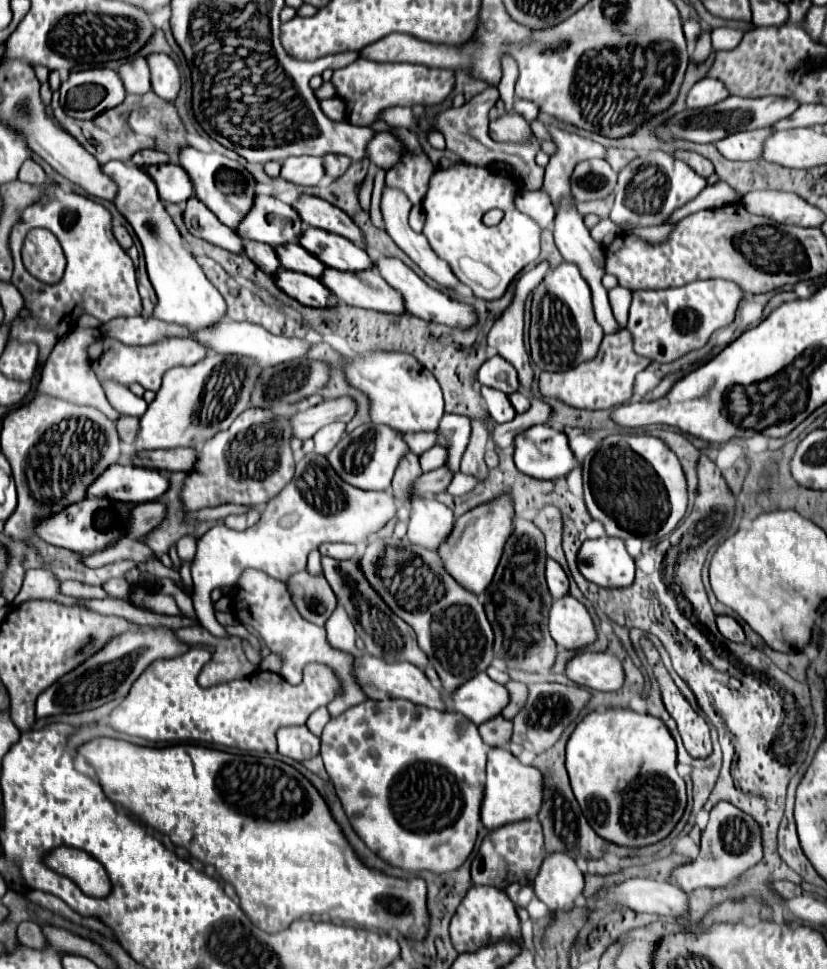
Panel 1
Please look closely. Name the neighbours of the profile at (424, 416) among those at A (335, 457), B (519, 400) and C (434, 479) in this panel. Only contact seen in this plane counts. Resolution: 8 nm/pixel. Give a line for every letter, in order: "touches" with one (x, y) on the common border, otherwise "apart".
A: touches (388, 426)
B: apart
C: apart

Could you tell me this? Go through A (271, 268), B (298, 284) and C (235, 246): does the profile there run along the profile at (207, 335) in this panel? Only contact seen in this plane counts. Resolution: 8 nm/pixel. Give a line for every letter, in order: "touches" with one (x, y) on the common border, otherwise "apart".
A: apart
B: apart
C: apart

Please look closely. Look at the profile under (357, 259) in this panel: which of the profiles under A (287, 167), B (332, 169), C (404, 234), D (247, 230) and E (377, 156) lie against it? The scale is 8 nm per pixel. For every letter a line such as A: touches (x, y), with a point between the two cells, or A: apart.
A: apart
B: apart
C: apart
D: touches (301, 234)
E: apart

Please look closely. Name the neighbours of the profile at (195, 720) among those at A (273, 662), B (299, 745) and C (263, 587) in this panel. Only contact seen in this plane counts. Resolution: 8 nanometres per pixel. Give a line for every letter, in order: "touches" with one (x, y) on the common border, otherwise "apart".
A: touches (269, 671)
B: touches (282, 727)
C: touches (302, 673)

